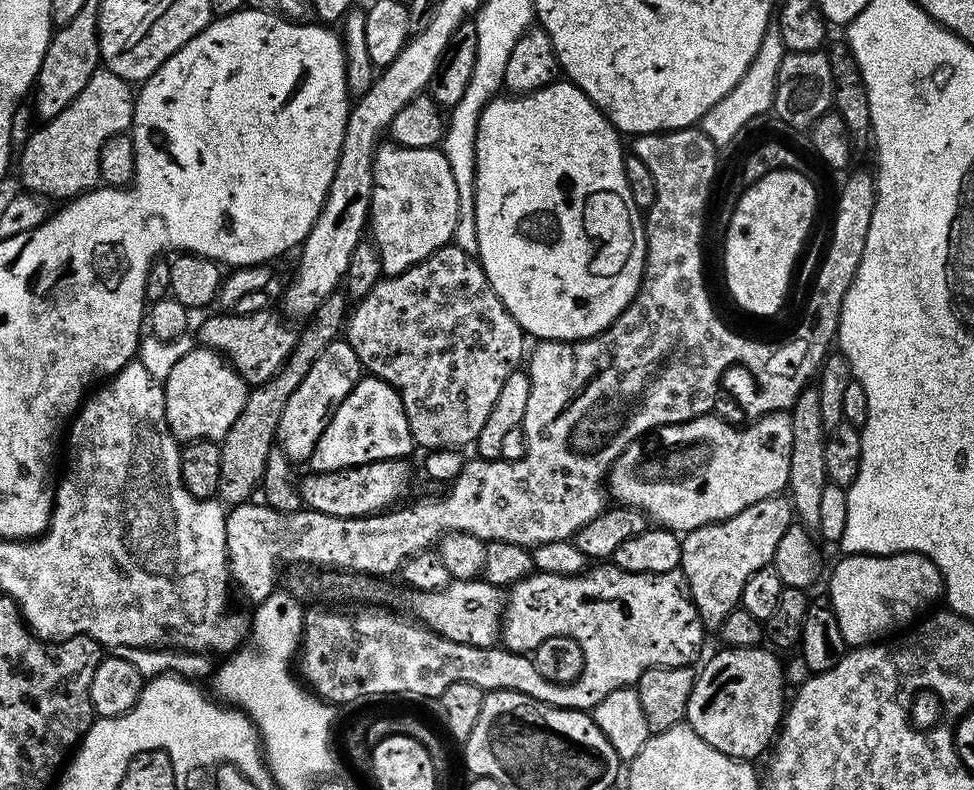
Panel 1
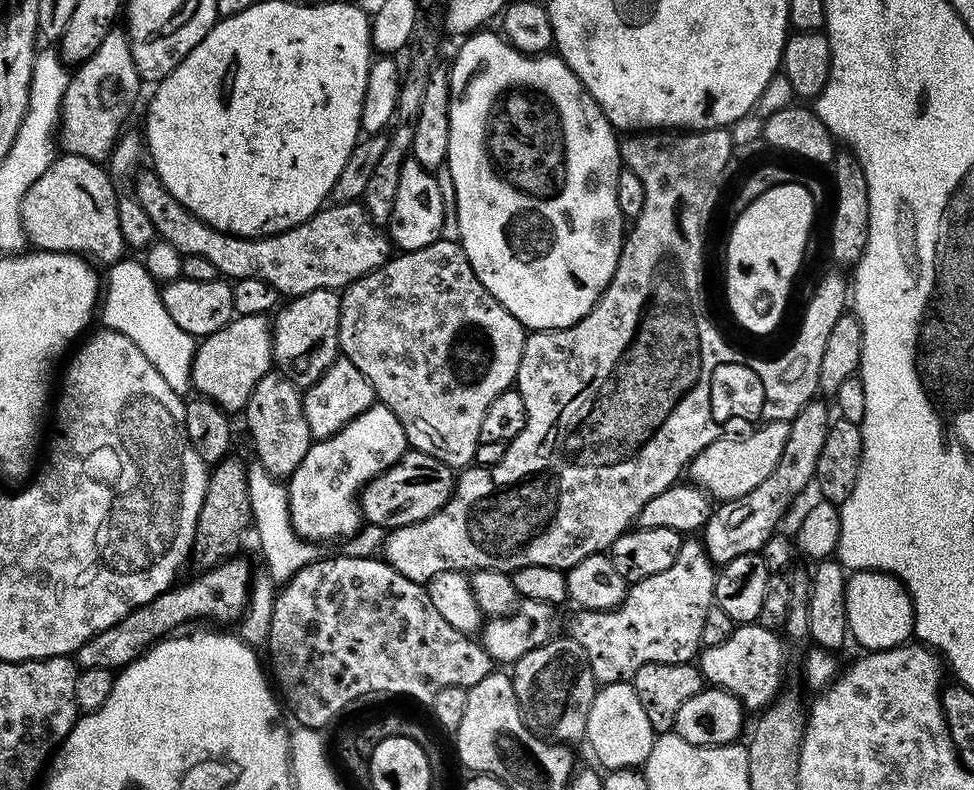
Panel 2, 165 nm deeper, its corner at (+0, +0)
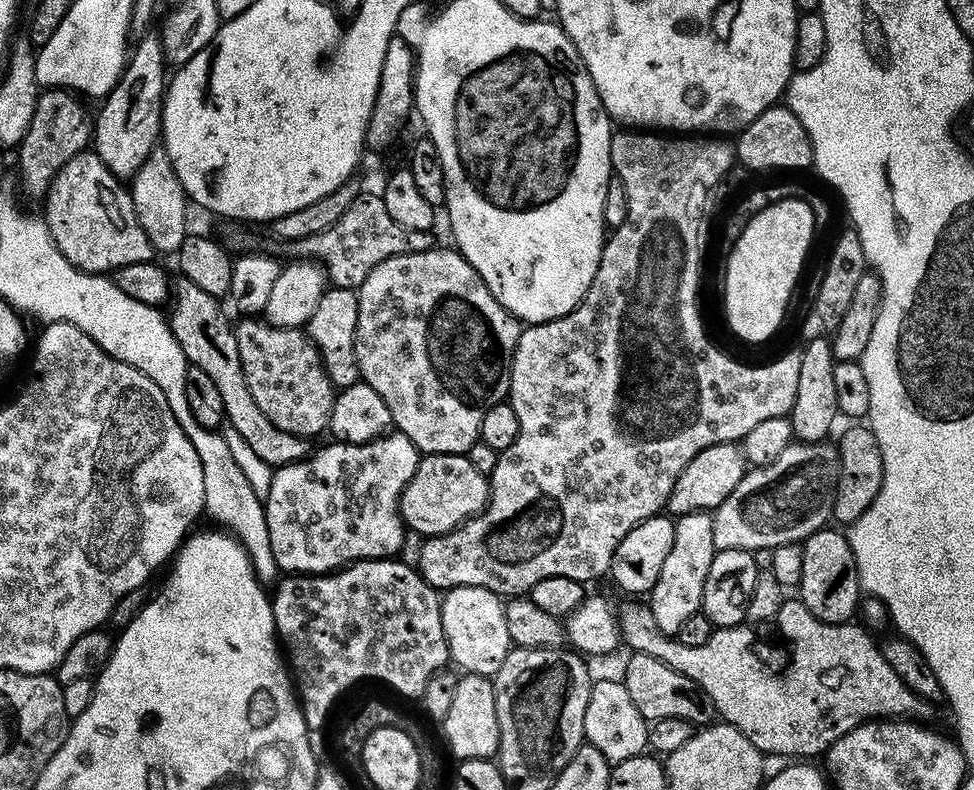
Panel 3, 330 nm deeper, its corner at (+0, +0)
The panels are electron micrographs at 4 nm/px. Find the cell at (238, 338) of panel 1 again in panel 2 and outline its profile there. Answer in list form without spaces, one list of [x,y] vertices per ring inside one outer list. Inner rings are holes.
[[[334,288],[310,290],[310,294],[291,297],[275,313],[277,316],[276,320],[274,316],[274,339],[272,341],[275,371],[290,382],[294,382],[301,390],[307,390],[314,382],[318,382],[318,378],[322,378],[324,371],[338,358],[340,298],[341,293]]]

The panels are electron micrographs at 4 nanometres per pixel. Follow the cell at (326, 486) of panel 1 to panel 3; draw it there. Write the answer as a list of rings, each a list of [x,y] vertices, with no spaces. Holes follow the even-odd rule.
[[[421,455],[418,466],[414,470],[414,478],[410,478],[410,482],[400,495],[400,517],[404,520],[405,529],[417,531],[424,538],[453,532],[457,526],[465,524],[471,516],[477,516],[488,505],[489,483],[489,477],[478,474],[478,470],[474,470],[474,462],[470,462],[467,455]]]

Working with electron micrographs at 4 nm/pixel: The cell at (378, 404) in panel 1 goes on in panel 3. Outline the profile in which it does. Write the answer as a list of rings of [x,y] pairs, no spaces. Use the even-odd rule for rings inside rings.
[[[392,430],[365,444],[331,443],[317,452],[315,449],[311,455],[296,464],[287,464],[273,471],[269,494],[263,501],[266,526],[270,526],[270,546],[274,549],[274,562],[281,573],[323,576],[326,572],[337,571],[358,560],[383,560],[395,557],[404,544],[406,529],[404,520],[400,517],[400,495],[410,482],[410,478],[414,478],[414,470],[421,458],[421,453],[417,452],[414,442],[410,442],[410,438],[406,438],[402,433]]]

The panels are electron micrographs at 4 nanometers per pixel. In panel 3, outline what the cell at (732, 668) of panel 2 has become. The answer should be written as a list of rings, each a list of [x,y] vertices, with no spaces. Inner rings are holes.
[[[640,602],[632,603],[636,604],[628,604],[624,609],[621,607],[618,612],[623,643],[629,644],[632,652],[650,654],[650,658],[666,662],[666,666],[678,670],[678,674],[694,678],[694,682],[698,682],[698,686],[710,694],[719,719],[725,724],[733,724],[742,734],[746,734],[746,738],[750,738],[758,751],[769,757],[823,757],[833,742],[868,720],[924,718],[930,708],[929,701],[914,694],[914,690],[910,690],[910,686],[906,686],[906,682],[894,674],[890,662],[886,662],[881,645],[872,641],[873,633],[859,623],[827,624],[814,618],[804,604],[789,603],[783,609],[782,616],[783,619],[796,620],[784,632],[785,638],[792,643],[792,661],[785,666],[784,672],[776,672],[771,654],[756,645],[756,636],[752,633],[755,631],[751,627],[718,628],[713,631],[710,642],[703,646],[682,646],[680,640],[658,630],[651,607],[644,605],[643,608]]]

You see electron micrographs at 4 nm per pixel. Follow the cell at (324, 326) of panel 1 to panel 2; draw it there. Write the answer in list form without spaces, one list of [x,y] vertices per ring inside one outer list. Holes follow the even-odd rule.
[[[225,458],[211,469],[202,510],[198,510],[198,520],[192,539],[191,555],[207,570],[216,567],[222,560],[229,559],[236,548],[236,539],[251,521],[250,495],[247,493],[247,471],[233,458]]]

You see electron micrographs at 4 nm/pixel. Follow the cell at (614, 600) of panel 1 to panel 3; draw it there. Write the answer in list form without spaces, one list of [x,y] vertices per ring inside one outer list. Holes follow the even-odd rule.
[[[691,512],[685,516],[675,517],[674,546],[670,546],[670,554],[662,566],[662,574],[658,574],[658,582],[654,582],[650,593],[650,607],[654,614],[654,622],[658,622],[658,630],[675,638],[678,630],[694,613],[702,609],[702,590],[706,586],[706,574],[710,571],[710,562],[714,562],[717,549],[714,546],[714,522],[712,512]]]

